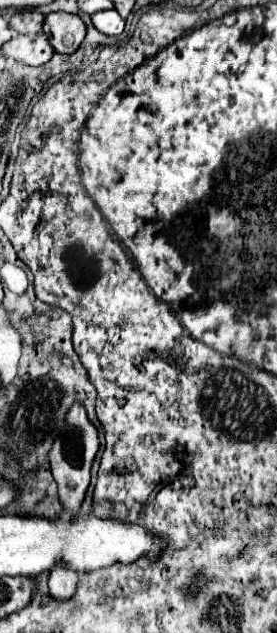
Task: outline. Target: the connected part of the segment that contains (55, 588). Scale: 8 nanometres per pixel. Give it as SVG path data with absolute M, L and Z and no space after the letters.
M58 563L52 571L50 571L50 579L48 579L48 587L50 587L50 595L56 599L68 599L70 595L74 595L74 587L78 583L78 573L62 563Z

